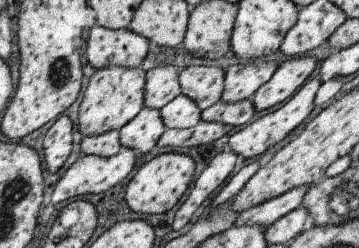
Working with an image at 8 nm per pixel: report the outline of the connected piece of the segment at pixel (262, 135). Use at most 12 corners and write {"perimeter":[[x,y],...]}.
{"perimeter":[[320,79],[308,80],[280,109],[242,127],[229,150],[267,155],[314,111]]}

